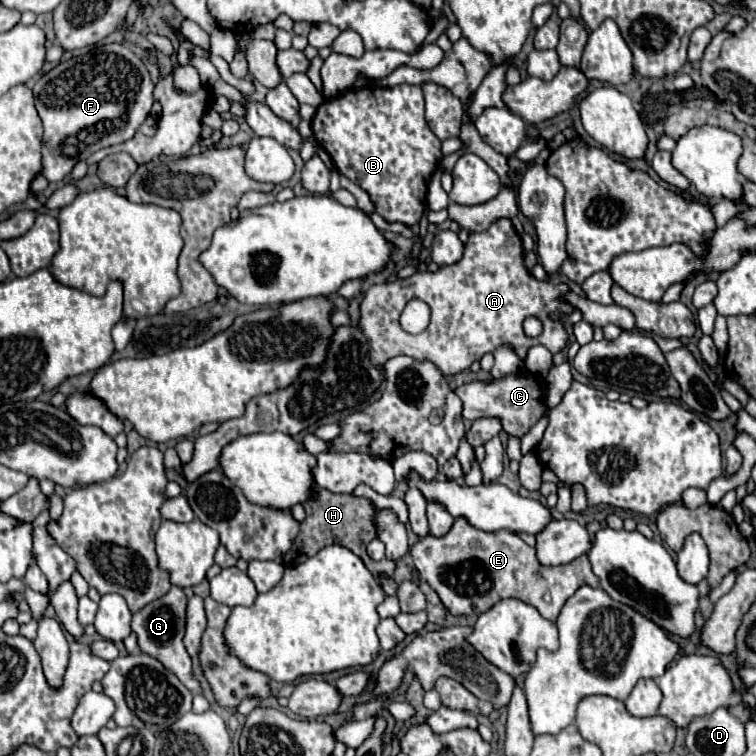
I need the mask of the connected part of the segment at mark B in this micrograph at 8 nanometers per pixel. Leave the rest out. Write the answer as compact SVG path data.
M396 85L396 87L364 87L348 89L334 99L326 99L312 119L312 131L316 141L330 153L336 169L360 185L370 197L376 211L388 223L404 223L408 227L418 225L426 211L426 189L434 169L442 159L442 141L430 131L424 119L422 87L418 85Z

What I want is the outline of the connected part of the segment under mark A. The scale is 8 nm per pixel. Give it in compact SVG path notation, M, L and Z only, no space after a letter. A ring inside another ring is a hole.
M498 219L486 231L470 233L468 245L458 263L440 267L436 273L424 271L424 273L414 273L408 279L398 279L394 283L372 285L362 301L360 327L338 327L336 329L326 363L320 369L302 371L298 381L292 383L286 391L274 391L274 395L260 395L258 399L252 399L242 417L224 421L214 433L198 437L198 441L194 443L194 459L188 465L182 465L184 477L188 481L194 481L200 475L216 469L218 467L218 451L222 451L222 447L226 443L230 443L230 439L236 439L240 435L250 435L250 433L258 433L258 431L282 431L286 435L296 437L300 431L312 427L318 419L322 419L326 415L332 415L332 413L344 411L344 409L356 409L366 397L370 397L380 387L380 383L384 381L382 367L384 367L386 359L390 359L394 355L410 355L420 361L430 359L434 365L438 365L438 369L446 377L452 377L452 375L468 369L474 361L482 359L482 355L494 353L504 343L510 343L516 349L516 353L522 355L522 359L526 359L526 351L530 349L530 345L538 345L538 343L546 345L552 353L562 351L568 341L564 323L552 321L548 317L548 313L550 311L562 311L562 313L574 311L568 303L560 301L560 295L564 295L568 291L568 285L562 283L558 277L554 277L554 281L536 281L530 275L530 271L526 269L522 253L524 253L524 249L522 249L518 233L512 227L512 221ZM414 297L426 301L432 309L432 321L430 321L428 329L418 335L410 335L400 327L400 313L402 313L404 305ZM526 317L540 319L542 333L538 337L528 337L524 333L522 323Z

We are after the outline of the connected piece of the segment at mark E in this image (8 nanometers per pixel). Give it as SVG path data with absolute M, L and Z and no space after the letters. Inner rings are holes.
M458 517L446 535L428 535L420 539L410 553L418 563L420 577L438 593L444 607L452 615L480 615L498 599L518 597L534 603L546 619L556 621L564 603L582 585L600 585L586 555L578 557L574 563L546 567L538 563L536 549L528 547L516 533L486 533L472 527L464 517Z

